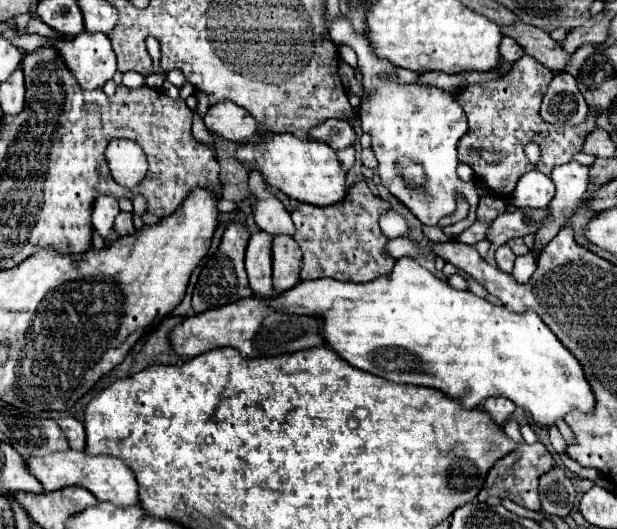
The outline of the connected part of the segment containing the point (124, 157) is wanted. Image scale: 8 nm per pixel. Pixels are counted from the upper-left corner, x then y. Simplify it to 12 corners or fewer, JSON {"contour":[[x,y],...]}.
{"contour":[[113,140],[105,154],[111,174],[133,188],[146,176],[137,144]]}

